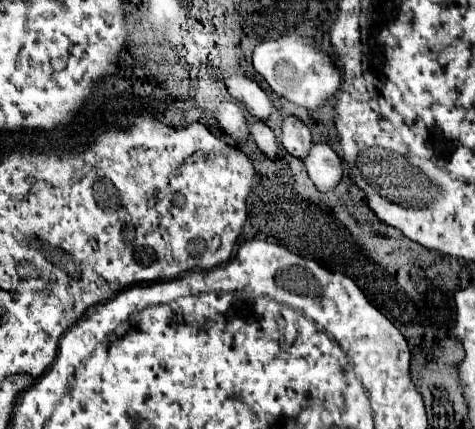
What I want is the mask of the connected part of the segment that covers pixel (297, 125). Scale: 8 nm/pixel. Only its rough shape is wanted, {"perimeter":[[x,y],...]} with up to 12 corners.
{"perimeter":[[292,114],[284,118],[282,146],[304,158],[312,146],[308,126]]}

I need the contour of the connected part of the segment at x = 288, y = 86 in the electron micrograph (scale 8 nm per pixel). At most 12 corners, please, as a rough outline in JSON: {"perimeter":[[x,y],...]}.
{"perimeter":[[298,36],[266,40],[252,66],[308,110],[340,86],[324,52]]}

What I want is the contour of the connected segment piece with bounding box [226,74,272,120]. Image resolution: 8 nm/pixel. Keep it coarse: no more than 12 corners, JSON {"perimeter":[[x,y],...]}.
{"perimeter":[[234,74],[228,92],[260,120],[272,112],[256,80]]}

